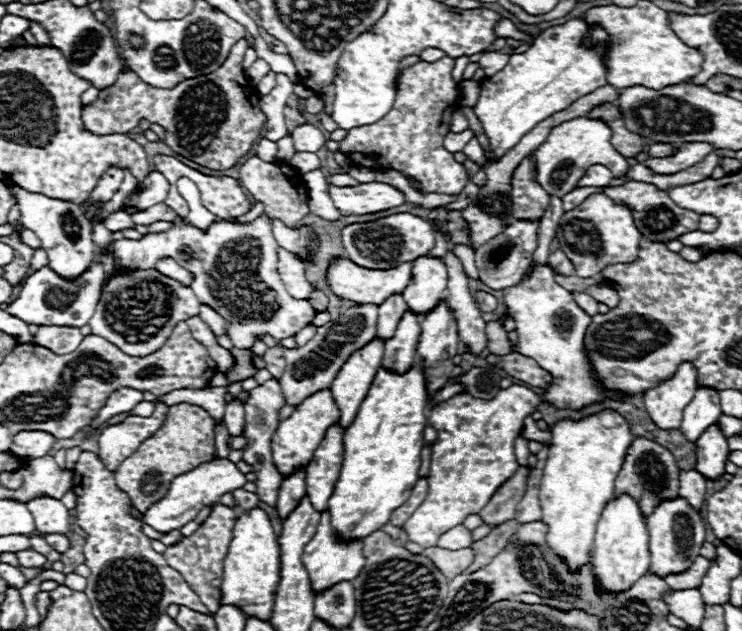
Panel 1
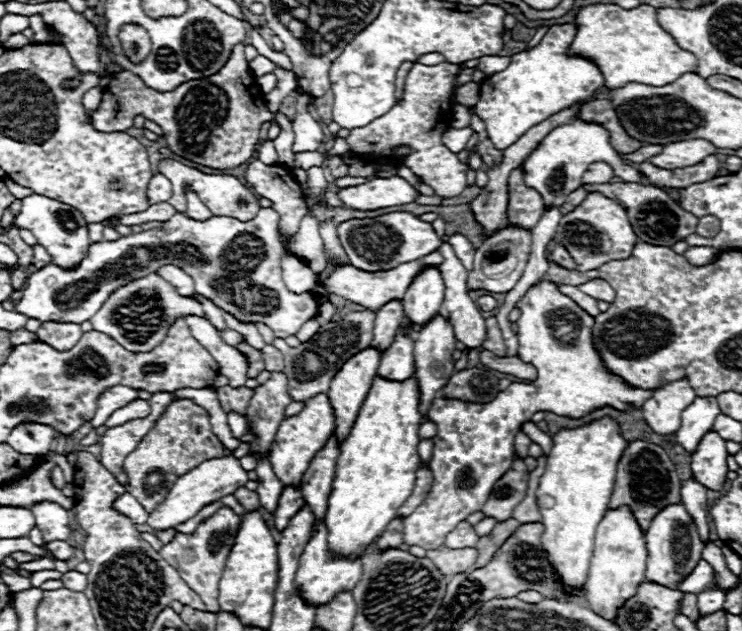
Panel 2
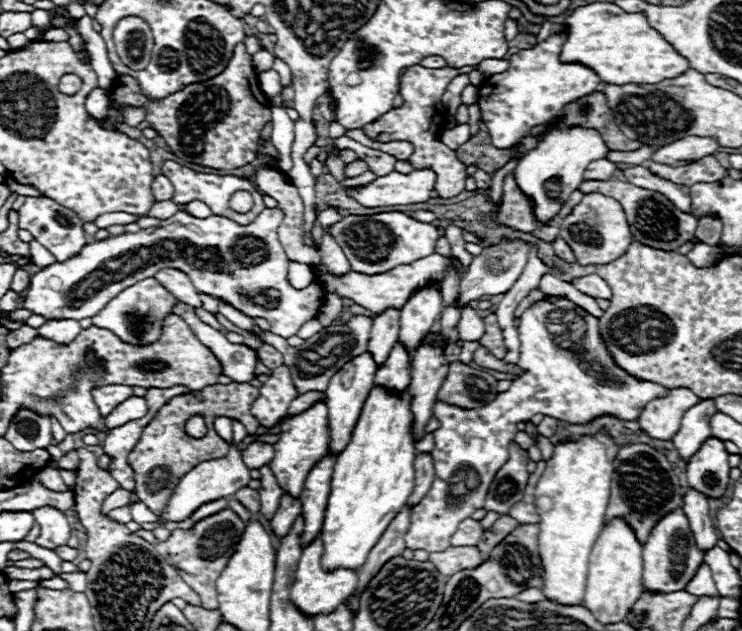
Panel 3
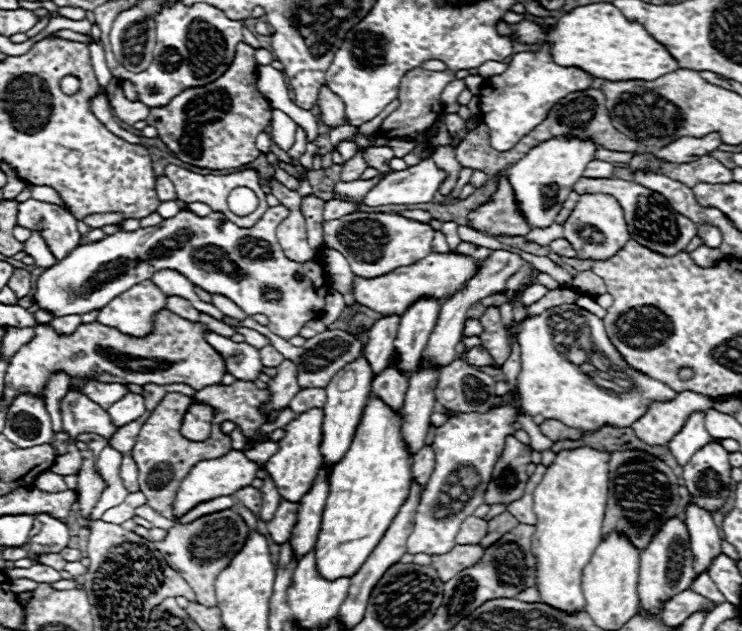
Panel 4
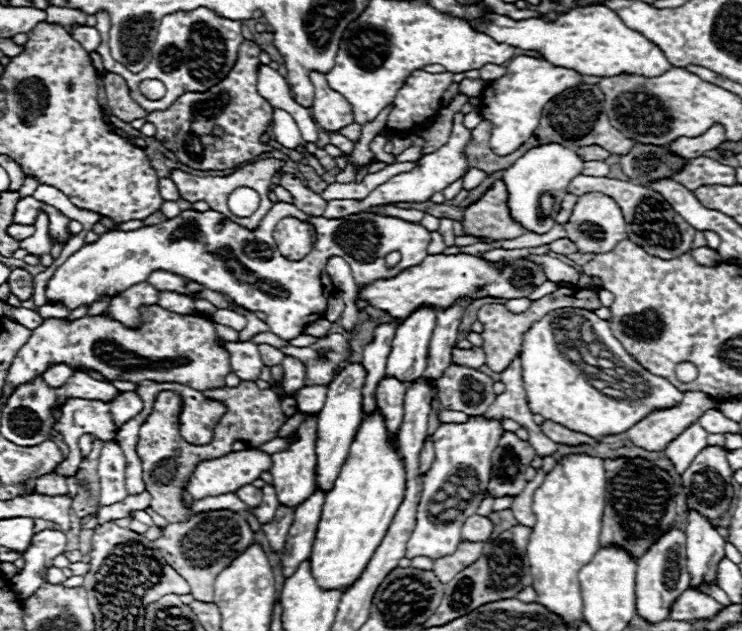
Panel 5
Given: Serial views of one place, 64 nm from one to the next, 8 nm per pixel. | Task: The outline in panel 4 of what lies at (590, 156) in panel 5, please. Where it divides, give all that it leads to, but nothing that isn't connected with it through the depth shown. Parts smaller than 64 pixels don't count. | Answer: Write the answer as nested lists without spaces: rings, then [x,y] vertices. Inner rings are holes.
[[[606,148],[596,150],[596,160],[604,160],[604,162],[630,162],[630,158],[632,154],[626,154],[626,152],[614,152]]]

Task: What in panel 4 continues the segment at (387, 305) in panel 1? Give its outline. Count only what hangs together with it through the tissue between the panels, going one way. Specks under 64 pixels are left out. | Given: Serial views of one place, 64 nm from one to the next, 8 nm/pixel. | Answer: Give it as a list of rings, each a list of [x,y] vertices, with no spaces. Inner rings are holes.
[[[384,316],[368,332],[370,340],[364,346],[364,358],[368,360],[374,376],[388,366],[394,354],[394,338],[398,324],[400,324],[400,316]]]

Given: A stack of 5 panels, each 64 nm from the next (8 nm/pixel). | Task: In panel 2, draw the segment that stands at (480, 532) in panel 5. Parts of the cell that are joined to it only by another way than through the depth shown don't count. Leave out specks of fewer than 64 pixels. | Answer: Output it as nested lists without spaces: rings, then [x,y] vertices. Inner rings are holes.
[[[464,520],[456,526],[456,532],[450,532],[446,536],[444,546],[446,548],[466,548],[466,546],[476,546],[476,540],[478,540],[478,534],[476,534],[474,526]]]

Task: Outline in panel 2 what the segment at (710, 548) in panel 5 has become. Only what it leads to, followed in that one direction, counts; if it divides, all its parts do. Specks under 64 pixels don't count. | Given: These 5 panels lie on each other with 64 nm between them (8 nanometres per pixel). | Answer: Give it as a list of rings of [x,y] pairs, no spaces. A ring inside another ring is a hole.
[[[694,480],[682,482],[682,502],[688,508],[688,514],[694,518],[694,524],[698,528],[698,534],[702,542],[710,542],[710,528],[708,528],[708,500],[706,490]]]

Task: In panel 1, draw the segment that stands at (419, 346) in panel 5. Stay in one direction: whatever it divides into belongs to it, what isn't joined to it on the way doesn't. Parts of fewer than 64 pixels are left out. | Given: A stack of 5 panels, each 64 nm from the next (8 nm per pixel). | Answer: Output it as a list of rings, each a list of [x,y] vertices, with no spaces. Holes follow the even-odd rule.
[[[418,258],[412,262],[412,278],[404,290],[408,310],[416,314],[430,312],[446,296],[446,266],[438,258]]]

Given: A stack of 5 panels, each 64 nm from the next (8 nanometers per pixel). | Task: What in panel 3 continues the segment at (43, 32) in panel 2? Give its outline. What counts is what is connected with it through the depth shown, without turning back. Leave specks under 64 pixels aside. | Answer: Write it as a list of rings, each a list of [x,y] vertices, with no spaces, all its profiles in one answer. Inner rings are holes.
[[[36,9],[31,13],[32,25],[37,27],[39,33],[46,31],[49,25],[49,15],[46,10]]]

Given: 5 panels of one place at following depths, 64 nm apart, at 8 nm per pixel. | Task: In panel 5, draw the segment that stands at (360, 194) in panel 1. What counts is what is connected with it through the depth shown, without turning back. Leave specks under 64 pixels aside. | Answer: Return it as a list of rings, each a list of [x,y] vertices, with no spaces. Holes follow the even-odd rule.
[[[462,124],[454,126],[452,134],[450,134],[450,140],[448,140],[448,144],[444,144],[444,148],[438,148],[436,152],[426,154],[414,170],[402,172],[402,174],[390,178],[388,182],[384,182],[382,186],[378,186],[376,190],[372,190],[364,198],[364,206],[378,206],[378,204],[390,204],[390,202],[424,202],[424,200],[430,200],[430,196],[434,192],[442,192],[446,186],[456,182],[460,176],[464,176],[470,170],[468,160],[464,156],[464,148],[470,144],[470,140],[472,140],[472,130],[464,128]]]

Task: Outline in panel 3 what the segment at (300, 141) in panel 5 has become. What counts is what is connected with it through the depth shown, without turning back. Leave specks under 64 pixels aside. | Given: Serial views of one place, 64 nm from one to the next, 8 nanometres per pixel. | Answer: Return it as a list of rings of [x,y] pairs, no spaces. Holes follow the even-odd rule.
[[[272,108],[272,144],[280,152],[280,168],[288,172],[292,168],[290,146],[294,142],[294,120],[282,108]]]

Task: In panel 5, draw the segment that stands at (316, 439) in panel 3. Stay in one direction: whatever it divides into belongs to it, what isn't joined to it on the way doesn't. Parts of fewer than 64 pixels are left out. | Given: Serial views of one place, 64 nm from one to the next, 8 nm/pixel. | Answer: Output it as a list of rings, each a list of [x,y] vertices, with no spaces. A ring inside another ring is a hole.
[[[312,414],[300,428],[298,428],[300,440],[292,444],[288,450],[272,454],[272,468],[270,474],[274,478],[272,486],[276,488],[276,496],[280,498],[280,504],[288,508],[296,508],[312,496],[314,492],[314,472],[316,472],[316,452],[314,452],[314,442],[316,442],[316,414]]]

